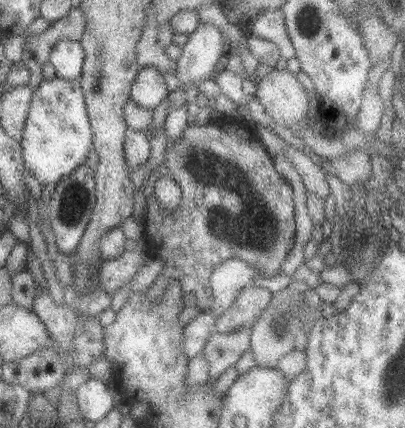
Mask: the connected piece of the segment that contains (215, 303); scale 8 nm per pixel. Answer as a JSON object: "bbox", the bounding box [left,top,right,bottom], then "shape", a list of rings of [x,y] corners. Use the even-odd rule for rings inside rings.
{"bbox":[208,258,260,320],"shape":[[[229,258],[222,261],[208,277],[210,305],[208,310],[216,320],[248,285],[257,285],[260,273],[240,259]]]}

